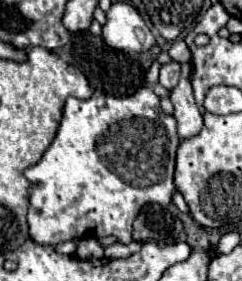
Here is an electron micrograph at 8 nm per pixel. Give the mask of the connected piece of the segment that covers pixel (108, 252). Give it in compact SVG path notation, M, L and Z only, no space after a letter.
M116 242L116 244L112 244L112 246L108 246L106 250L104 250L104 256L106 258L128 258L128 256L132 256L132 254L136 254L138 250L142 248L142 242L128 242L128 244L120 244L120 242Z

